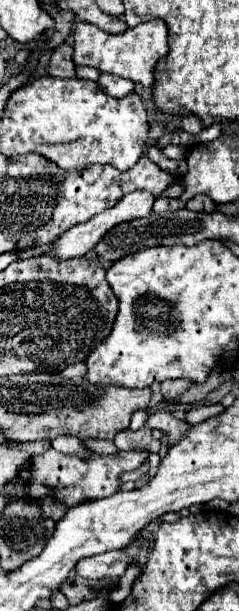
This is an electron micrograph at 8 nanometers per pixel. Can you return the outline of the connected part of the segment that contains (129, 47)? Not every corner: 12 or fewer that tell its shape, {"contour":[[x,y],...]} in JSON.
{"contour":[[146,21],[120,35],[76,23],[76,65],[154,85],[168,27]]}

